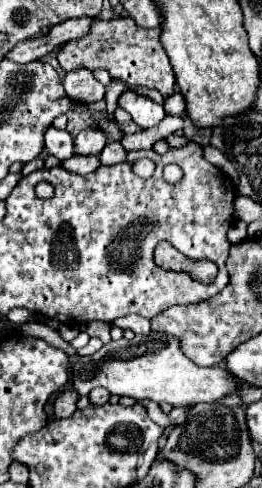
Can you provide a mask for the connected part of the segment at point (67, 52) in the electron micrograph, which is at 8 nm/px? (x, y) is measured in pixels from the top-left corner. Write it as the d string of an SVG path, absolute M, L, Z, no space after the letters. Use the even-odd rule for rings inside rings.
M115 18L109 22L93 20L89 34L79 40L67 42L59 50L57 60L65 72L81 66L87 66L93 72L99 68L107 68L113 78L119 78L131 86L139 84L155 88L167 98L175 90L175 76L165 54L165 48L159 42L159 36L161 36L159 28L141 28L131 18Z

